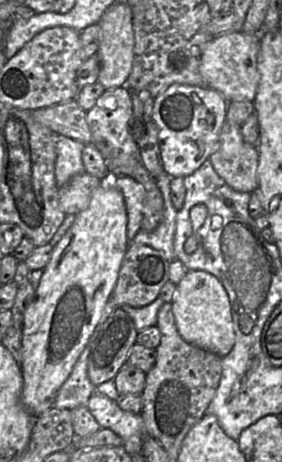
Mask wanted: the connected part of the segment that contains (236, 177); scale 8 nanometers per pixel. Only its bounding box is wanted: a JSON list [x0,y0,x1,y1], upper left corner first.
[208,120,259,193]

